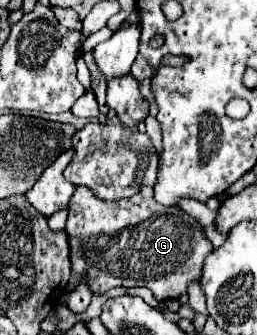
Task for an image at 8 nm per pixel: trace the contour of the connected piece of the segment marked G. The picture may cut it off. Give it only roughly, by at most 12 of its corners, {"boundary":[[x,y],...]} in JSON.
{"boundary":[[68,203],[74,291],[186,293],[212,253],[178,207]]}

